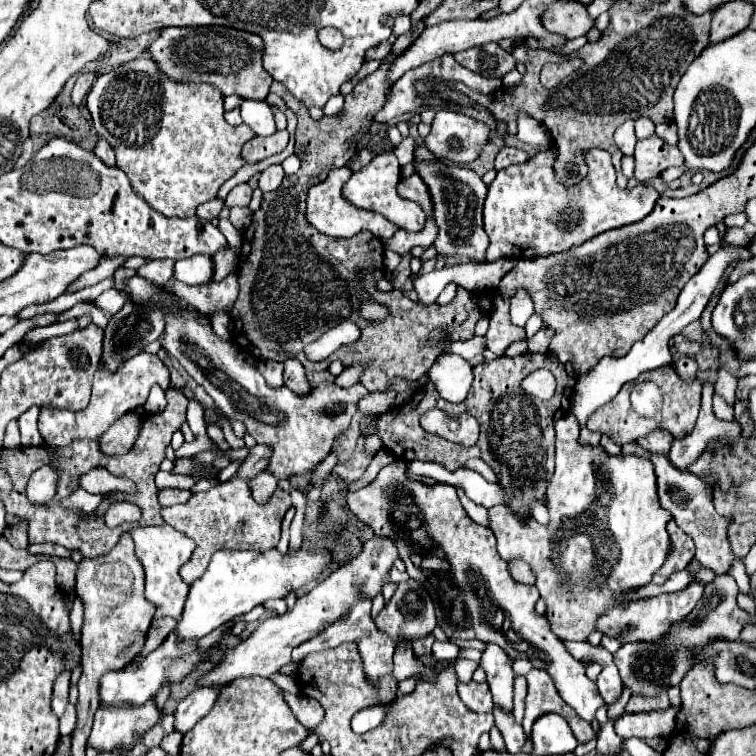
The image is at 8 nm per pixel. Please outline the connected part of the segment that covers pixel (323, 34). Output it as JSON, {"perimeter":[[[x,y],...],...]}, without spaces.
{"perimeter":[[[321,28],[319,42],[329,50],[337,50],[343,44],[343,34],[337,28]]]}

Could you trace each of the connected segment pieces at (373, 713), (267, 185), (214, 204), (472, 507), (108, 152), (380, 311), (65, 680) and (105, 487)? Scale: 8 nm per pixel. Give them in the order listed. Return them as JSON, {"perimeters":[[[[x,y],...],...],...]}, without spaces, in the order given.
{"perimeters":[[[[373,706],[361,710],[355,714],[351,721],[351,727],[354,732],[365,733],[381,725],[385,718],[384,706]]],[[[281,164],[269,166],[267,170],[261,172],[259,190],[261,192],[273,192],[273,190],[277,190],[281,186],[281,180],[283,180],[283,168],[281,168]]],[[[209,200],[209,202],[205,202],[205,204],[201,204],[201,206],[197,206],[197,216],[199,218],[205,218],[205,220],[213,220],[213,218],[217,218],[219,216],[219,212],[221,212],[221,208],[223,208],[223,200]]],[[[456,486],[456,489],[461,504],[470,518],[482,526],[489,527],[488,510],[485,507],[479,506],[473,501],[469,500],[461,486]]],[[[99,138],[97,144],[95,144],[95,148],[93,148],[93,154],[95,154],[99,160],[103,160],[107,166],[113,166],[113,168],[115,168],[115,152],[113,152],[113,148],[107,144],[107,140]]],[[[365,298],[365,302],[361,304],[361,316],[367,318],[367,320],[375,320],[375,318],[387,318],[389,316],[389,310],[369,298]]],[[[63,670],[59,678],[53,682],[53,712],[61,716],[67,702],[69,702],[69,672]]],[[[93,468],[91,472],[79,478],[79,488],[87,490],[89,494],[105,494],[105,492],[123,492],[123,494],[137,494],[133,482],[127,478],[115,478],[105,468]]]]}

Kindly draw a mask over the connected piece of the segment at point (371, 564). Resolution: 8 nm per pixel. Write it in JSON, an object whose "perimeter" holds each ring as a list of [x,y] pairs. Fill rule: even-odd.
{"perimeter":[[[373,536],[363,544],[363,552],[349,564],[339,566],[335,572],[331,572],[323,582],[319,582],[309,594],[297,598],[291,612],[285,612],[283,616],[267,618],[257,626],[255,632],[251,632],[249,638],[241,640],[237,646],[229,648],[223,656],[223,660],[207,674],[203,674],[197,680],[197,686],[223,686],[239,676],[269,676],[273,672],[279,672],[283,664],[291,660],[291,650],[317,636],[323,628],[333,624],[343,612],[347,612],[355,602],[361,602],[365,598],[373,598],[377,592],[381,592],[385,578],[389,570],[393,568],[397,554],[397,546],[389,538],[377,538]]]}

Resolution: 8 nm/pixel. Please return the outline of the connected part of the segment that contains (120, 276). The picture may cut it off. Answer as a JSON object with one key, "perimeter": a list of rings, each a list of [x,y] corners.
{"perimeter":[[[119,267],[113,275],[115,281],[115,290],[121,290],[121,292],[123,292],[123,290],[125,290],[125,288],[123,288],[123,282],[125,282],[127,278],[131,278],[133,274],[136,274],[134,269]]]}

